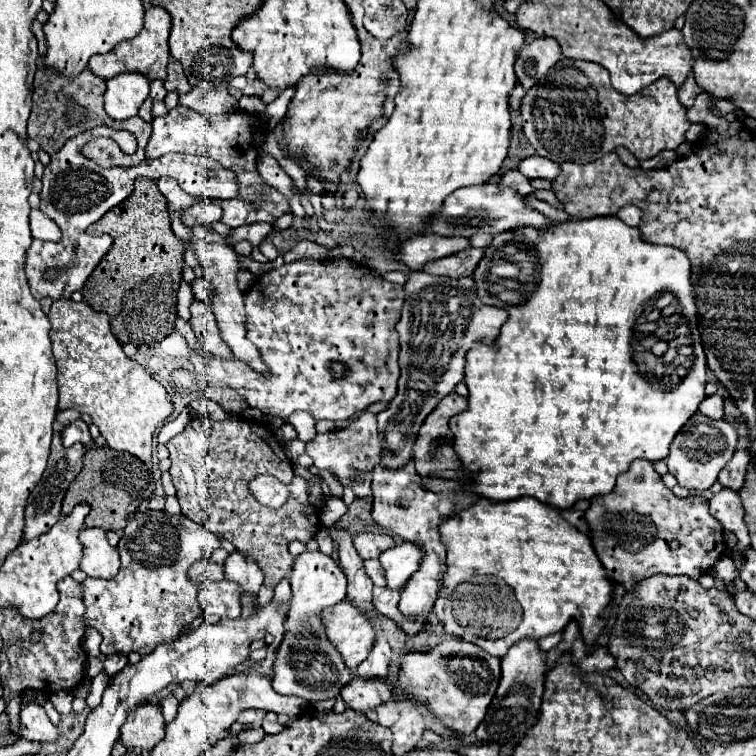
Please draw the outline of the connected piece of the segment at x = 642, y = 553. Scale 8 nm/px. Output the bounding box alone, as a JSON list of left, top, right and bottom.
[585,459,725,591]

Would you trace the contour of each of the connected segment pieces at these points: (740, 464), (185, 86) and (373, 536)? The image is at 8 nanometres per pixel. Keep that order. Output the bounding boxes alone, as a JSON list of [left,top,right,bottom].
[[719,451,749,491],[163,61,191,95],[353,533,395,559]]

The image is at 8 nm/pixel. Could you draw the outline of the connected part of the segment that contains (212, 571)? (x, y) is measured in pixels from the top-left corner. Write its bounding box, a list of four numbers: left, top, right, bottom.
[189,557,223,583]

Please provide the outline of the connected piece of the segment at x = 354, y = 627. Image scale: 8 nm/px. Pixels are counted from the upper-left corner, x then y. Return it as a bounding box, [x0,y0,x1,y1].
[323,601,375,669]

